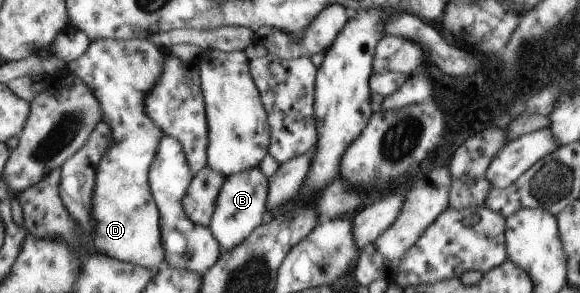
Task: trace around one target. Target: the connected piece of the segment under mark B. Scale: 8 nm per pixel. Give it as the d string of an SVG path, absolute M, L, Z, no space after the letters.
M259 166L226 178L208 226L223 251L231 250L235 245L241 244L257 226L266 221L268 182L268 176L263 174Z

